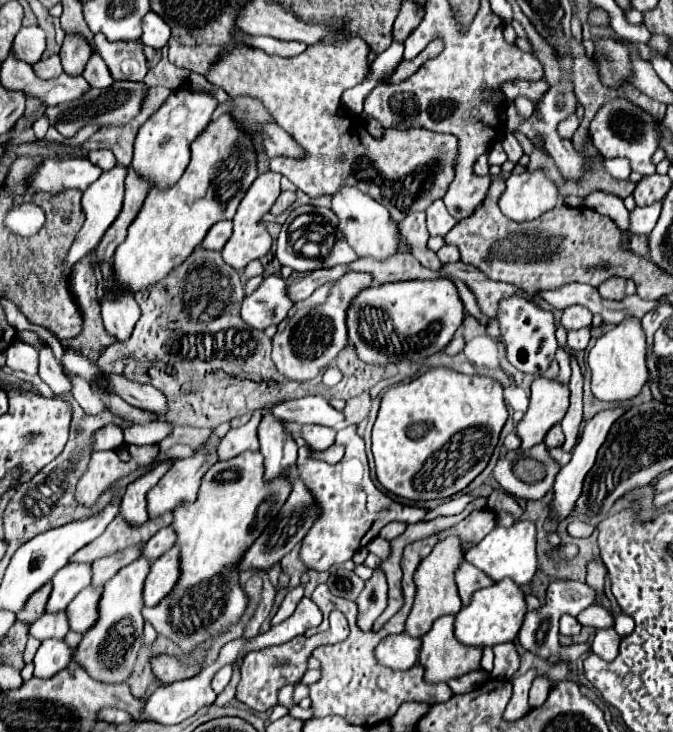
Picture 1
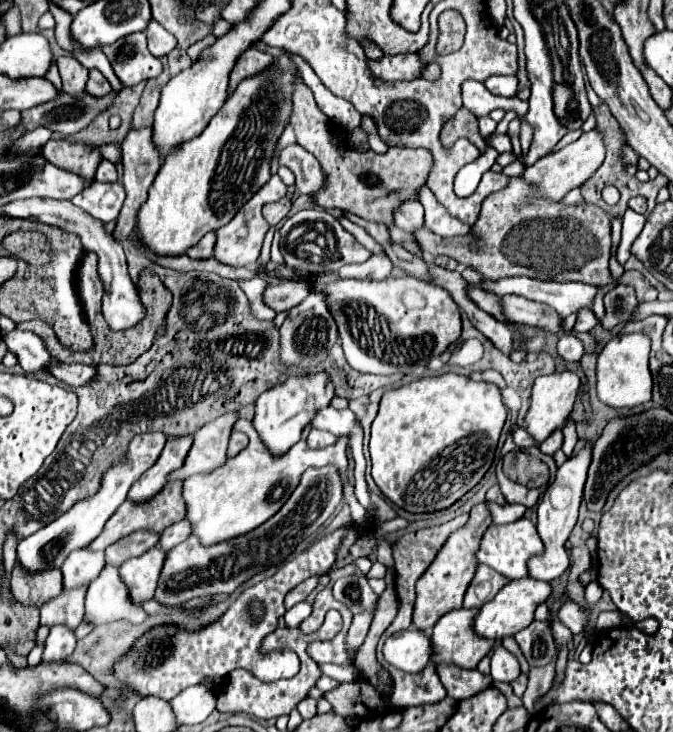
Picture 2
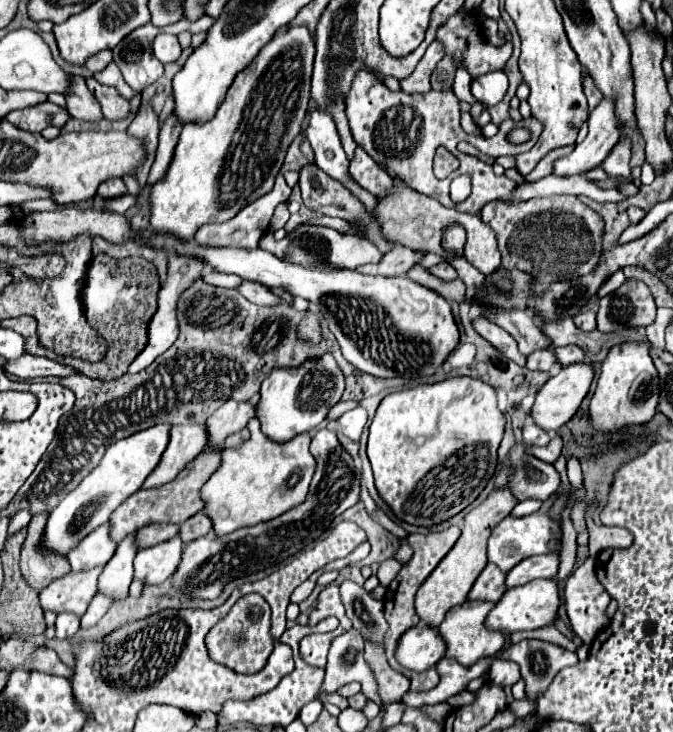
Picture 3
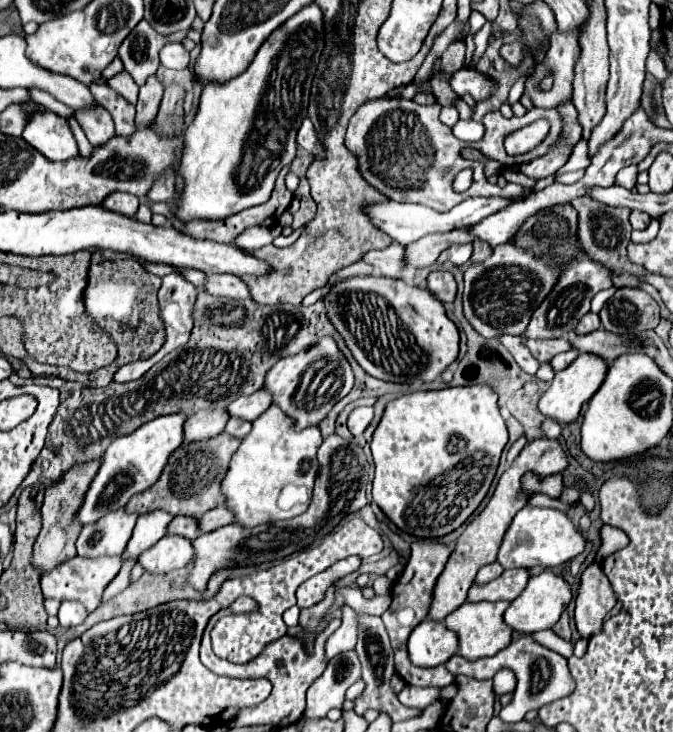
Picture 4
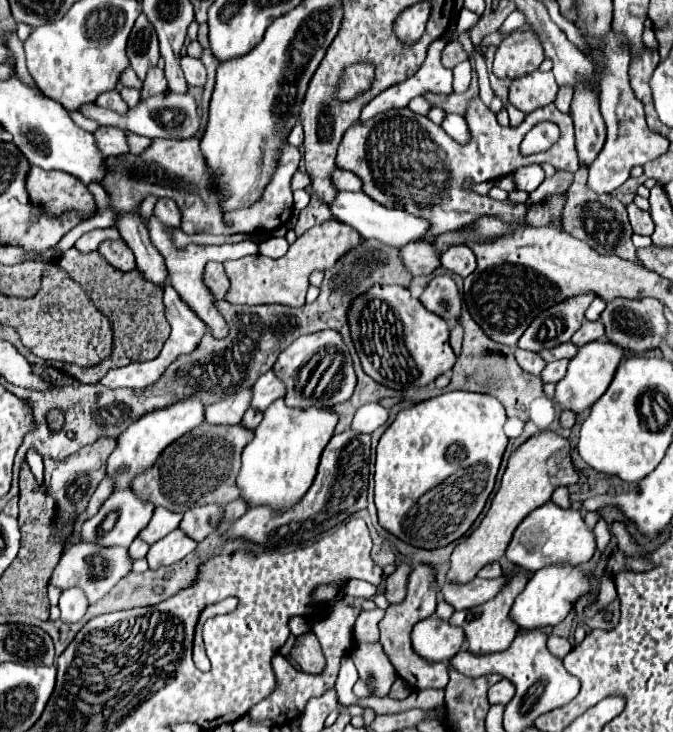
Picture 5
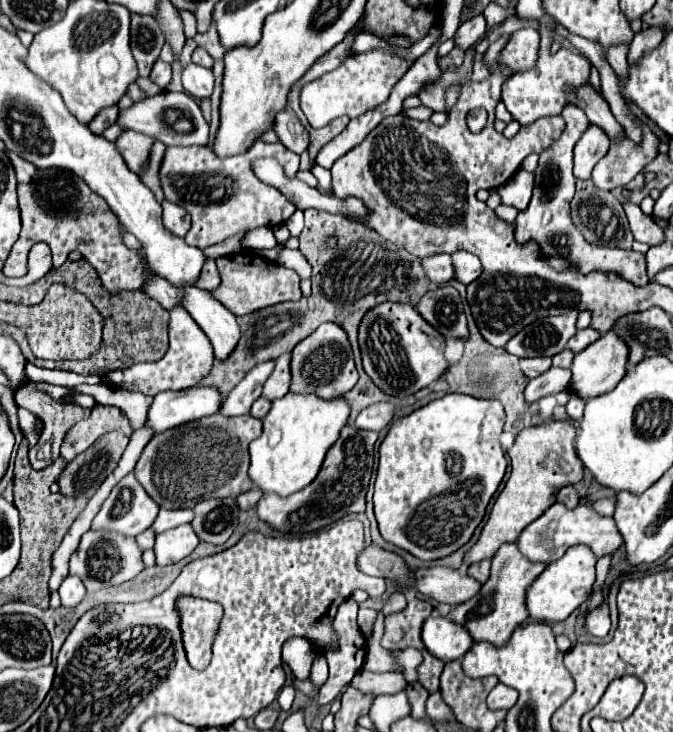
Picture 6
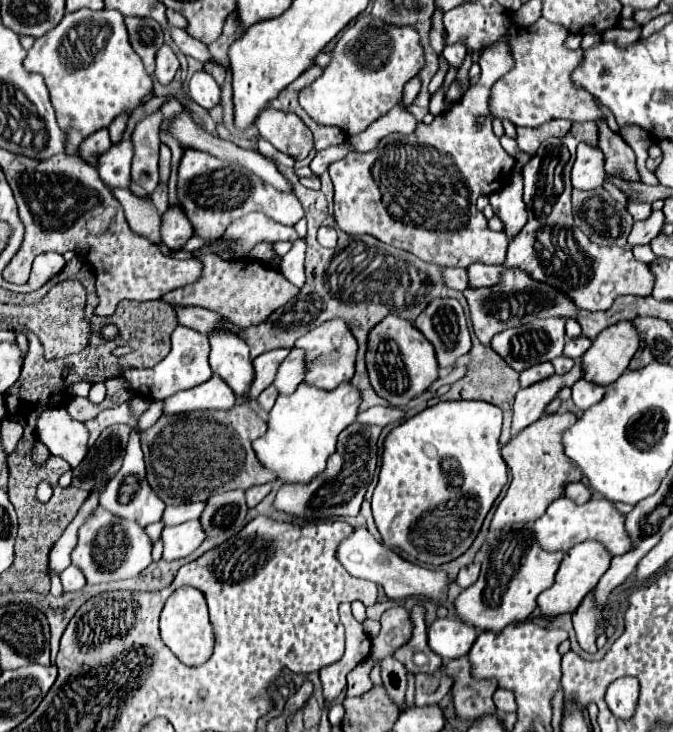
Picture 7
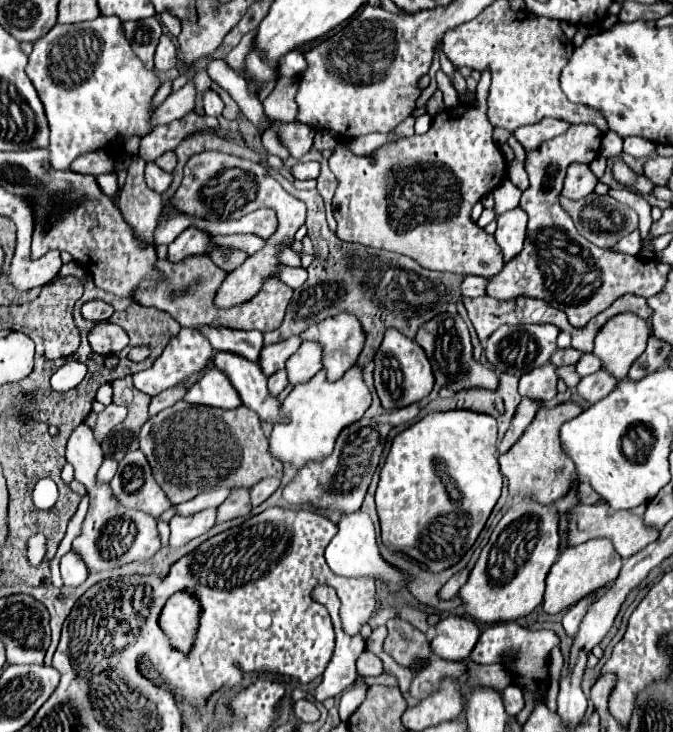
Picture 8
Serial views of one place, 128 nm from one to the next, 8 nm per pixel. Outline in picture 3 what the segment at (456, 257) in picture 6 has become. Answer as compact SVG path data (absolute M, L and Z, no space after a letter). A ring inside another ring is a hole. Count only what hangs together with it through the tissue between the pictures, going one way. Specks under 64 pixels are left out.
M454 224L454 226L446 232L446 236L444 236L444 240L442 240L442 248L444 248L446 252L450 252L450 254L462 256L462 254L464 254L464 244L466 244L466 232L464 232L464 228L460 228L458 224Z

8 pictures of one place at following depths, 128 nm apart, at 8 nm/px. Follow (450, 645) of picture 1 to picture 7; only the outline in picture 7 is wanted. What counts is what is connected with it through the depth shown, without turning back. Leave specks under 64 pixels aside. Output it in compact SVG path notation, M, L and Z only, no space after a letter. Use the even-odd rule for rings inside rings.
M532 524L504 526L496 540L488 548L488 556L482 560L482 570L474 586L462 590L454 602L460 620L474 626L478 632L492 630L500 632L508 624L524 622L536 608L536 598L540 592L552 586L554 574L562 562L564 554L548 554L534 542Z

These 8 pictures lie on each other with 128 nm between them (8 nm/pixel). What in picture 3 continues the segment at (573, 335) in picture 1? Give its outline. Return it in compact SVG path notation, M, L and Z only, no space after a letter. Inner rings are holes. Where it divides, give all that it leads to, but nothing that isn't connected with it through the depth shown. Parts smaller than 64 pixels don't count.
M564 346L564 348L556 348L554 352L556 352L558 362L560 362L562 366L570 366L570 364L582 362L582 360L586 358L586 356L582 354L582 348L578 348L578 346Z

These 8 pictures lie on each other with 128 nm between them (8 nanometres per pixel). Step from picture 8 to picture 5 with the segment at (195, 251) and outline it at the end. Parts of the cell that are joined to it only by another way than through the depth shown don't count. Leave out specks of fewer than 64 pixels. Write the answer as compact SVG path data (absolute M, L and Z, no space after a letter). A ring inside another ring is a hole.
M160 198L160 200L158 200L158 204L156 204L156 208L154 208L154 216L156 216L162 224L166 224L166 226L180 228L182 214L180 214L176 202L170 200L170 198Z

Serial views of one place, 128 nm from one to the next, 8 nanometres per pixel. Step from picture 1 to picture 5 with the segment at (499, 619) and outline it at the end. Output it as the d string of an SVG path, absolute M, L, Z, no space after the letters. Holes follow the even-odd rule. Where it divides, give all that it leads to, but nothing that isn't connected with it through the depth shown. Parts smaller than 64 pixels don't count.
M570 564L546 566L532 574L526 588L516 598L510 614L522 630L556 626L566 618L566 614L572 610L572 606L578 602L578 598L588 592L590 592L590 578L586 576L586 572L580 566L570 566Z

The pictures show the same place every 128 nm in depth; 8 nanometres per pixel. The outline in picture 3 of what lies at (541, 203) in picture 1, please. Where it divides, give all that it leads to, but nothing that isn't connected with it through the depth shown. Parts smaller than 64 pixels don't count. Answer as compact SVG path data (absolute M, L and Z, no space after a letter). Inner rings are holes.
M602 98L588 116L588 136L584 142L574 146L570 156L560 158L554 164L554 174L584 174L586 170L600 166L614 148L614 142L620 140L620 126L622 122L614 116L614 102L610 102L610 98Z

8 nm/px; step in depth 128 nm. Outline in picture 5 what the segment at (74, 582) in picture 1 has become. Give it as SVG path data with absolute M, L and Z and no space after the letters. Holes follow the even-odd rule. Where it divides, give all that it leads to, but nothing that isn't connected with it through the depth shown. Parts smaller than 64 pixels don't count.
M130 488L116 490L100 508L100 512L84 522L82 540L102 546L130 546L130 542L146 528L154 514L154 504L138 498ZM110 512L118 512L118 520L112 530L102 530L102 522Z

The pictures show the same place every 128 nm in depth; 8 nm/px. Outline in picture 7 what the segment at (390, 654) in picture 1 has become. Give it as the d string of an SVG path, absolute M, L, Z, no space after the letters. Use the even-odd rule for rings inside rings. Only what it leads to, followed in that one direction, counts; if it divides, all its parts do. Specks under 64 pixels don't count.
M438 618L428 628L428 644L444 662L466 656L476 636L476 628L460 618Z

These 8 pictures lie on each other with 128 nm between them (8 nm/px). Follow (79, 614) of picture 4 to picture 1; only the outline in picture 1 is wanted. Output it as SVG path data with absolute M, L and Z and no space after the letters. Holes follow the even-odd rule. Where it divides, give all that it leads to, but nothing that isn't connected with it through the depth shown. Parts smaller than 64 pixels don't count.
M48 638L46 642L40 644L36 656L34 656L34 676L38 678L50 678L56 672L64 670L70 664L72 658L72 650L66 644L66 640L58 640L58 638Z

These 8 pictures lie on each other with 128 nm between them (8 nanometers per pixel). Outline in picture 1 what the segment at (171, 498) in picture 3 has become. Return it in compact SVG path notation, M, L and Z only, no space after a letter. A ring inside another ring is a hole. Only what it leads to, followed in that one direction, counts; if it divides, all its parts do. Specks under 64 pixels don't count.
M172 512L164 514L164 518L150 518L142 526L130 526L118 514L100 538L90 542L90 546L84 546L82 550L78 550L78 554L74 554L74 558L70 558L70 560L72 562L94 562L102 556L108 556L108 554L114 554L116 550L122 550L122 546L126 548L134 542L136 544L148 542L160 528L170 526L170 522L172 522Z

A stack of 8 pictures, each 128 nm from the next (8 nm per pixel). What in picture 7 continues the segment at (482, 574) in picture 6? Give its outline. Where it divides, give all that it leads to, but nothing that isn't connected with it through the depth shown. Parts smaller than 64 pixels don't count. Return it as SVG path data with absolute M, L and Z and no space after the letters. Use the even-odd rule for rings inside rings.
M472 562L472 564L464 566L464 568L458 572L458 576L456 576L454 582L456 582L460 588L468 588L468 586L472 586L472 584L476 582L478 574L480 574L480 562Z

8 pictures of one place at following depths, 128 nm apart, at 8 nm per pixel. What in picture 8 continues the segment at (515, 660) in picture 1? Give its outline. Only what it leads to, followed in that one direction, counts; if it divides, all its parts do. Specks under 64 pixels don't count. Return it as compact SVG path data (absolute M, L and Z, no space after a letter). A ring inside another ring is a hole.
M510 684L508 688L504 688L502 692L502 698L504 698L504 706L506 706L506 712L516 716L522 708L524 708L524 698L522 698L522 690L514 684Z

